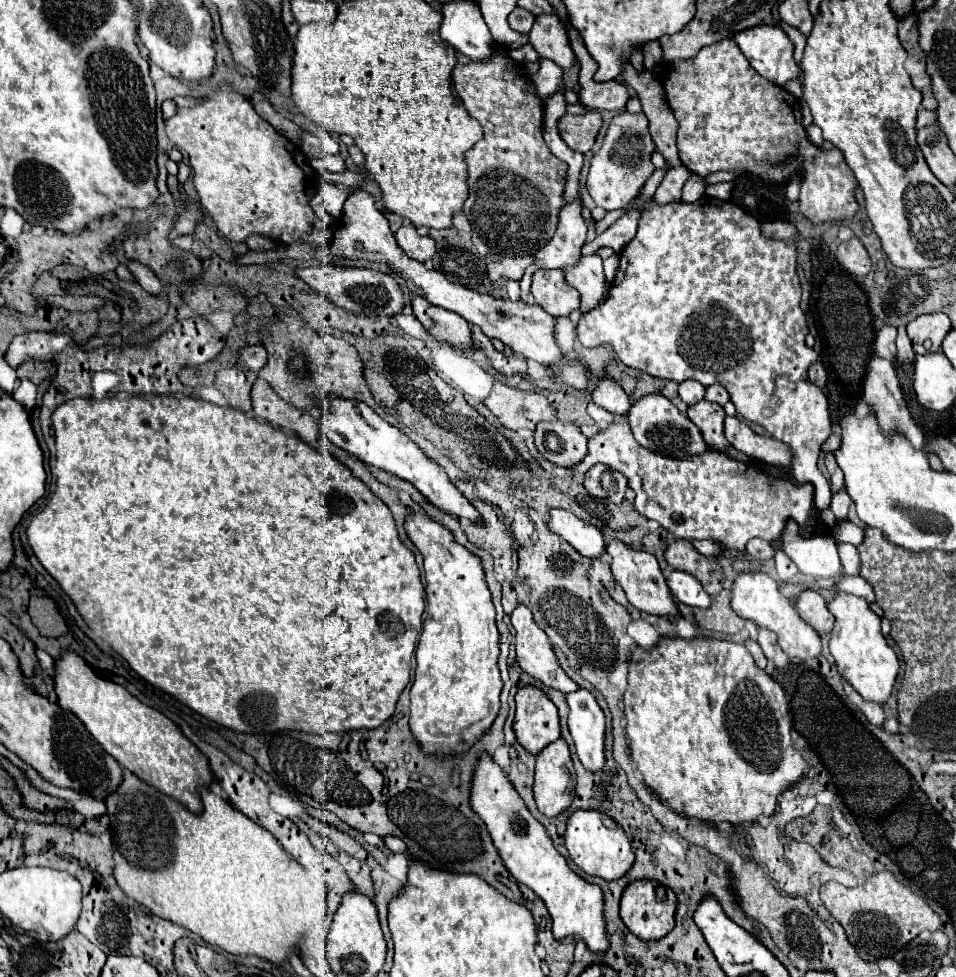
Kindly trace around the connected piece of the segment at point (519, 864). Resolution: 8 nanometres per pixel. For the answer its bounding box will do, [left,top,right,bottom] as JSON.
[471,752,609,954]

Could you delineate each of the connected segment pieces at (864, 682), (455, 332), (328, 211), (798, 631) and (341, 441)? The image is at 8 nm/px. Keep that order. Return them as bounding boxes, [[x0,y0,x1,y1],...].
[[827,594,899,704],[411,294,473,352],[311,184,349,220],[731,572,821,660],[321,398,479,522]]

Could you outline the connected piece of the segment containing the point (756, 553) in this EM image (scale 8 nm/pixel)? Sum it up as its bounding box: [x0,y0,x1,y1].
[747,538,775,560]

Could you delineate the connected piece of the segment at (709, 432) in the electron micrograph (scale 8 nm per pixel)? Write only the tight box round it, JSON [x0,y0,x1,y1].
[687,400,729,450]

